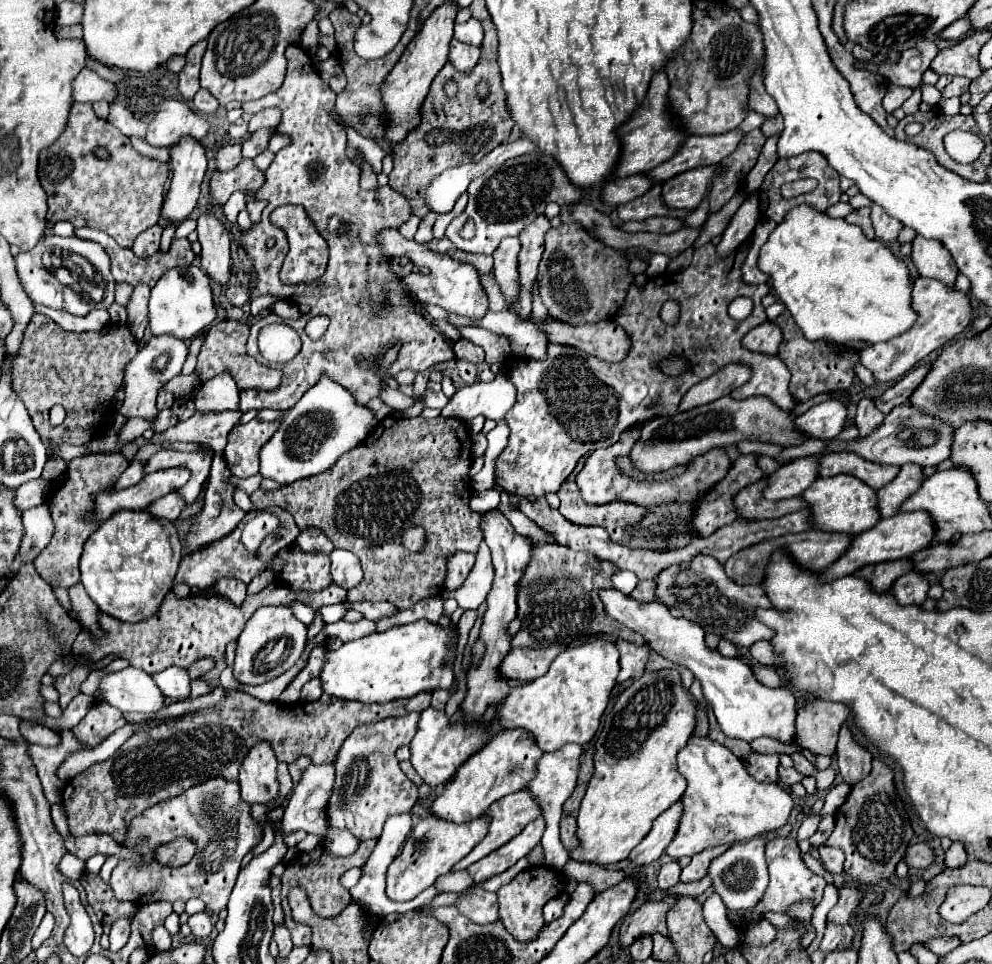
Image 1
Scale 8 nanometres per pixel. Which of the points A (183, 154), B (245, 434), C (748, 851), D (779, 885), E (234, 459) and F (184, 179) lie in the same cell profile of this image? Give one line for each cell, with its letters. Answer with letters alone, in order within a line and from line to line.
A F
B E
C
D

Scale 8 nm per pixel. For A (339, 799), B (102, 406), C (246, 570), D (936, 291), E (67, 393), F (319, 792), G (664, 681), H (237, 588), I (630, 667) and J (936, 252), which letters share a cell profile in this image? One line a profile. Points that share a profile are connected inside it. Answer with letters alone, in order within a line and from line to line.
A
B E
C
D
F
G
H
I
J

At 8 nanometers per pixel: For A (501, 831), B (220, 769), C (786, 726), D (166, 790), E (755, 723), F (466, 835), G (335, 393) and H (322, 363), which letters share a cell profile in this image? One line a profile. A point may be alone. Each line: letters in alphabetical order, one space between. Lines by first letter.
A
B D
C E
F
G
H

